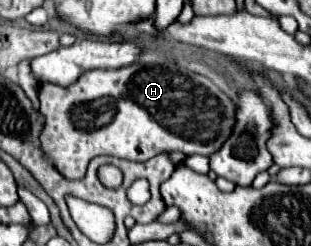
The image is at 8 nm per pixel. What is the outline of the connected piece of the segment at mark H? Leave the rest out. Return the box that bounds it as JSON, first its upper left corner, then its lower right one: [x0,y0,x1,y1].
[39,63,233,179]

